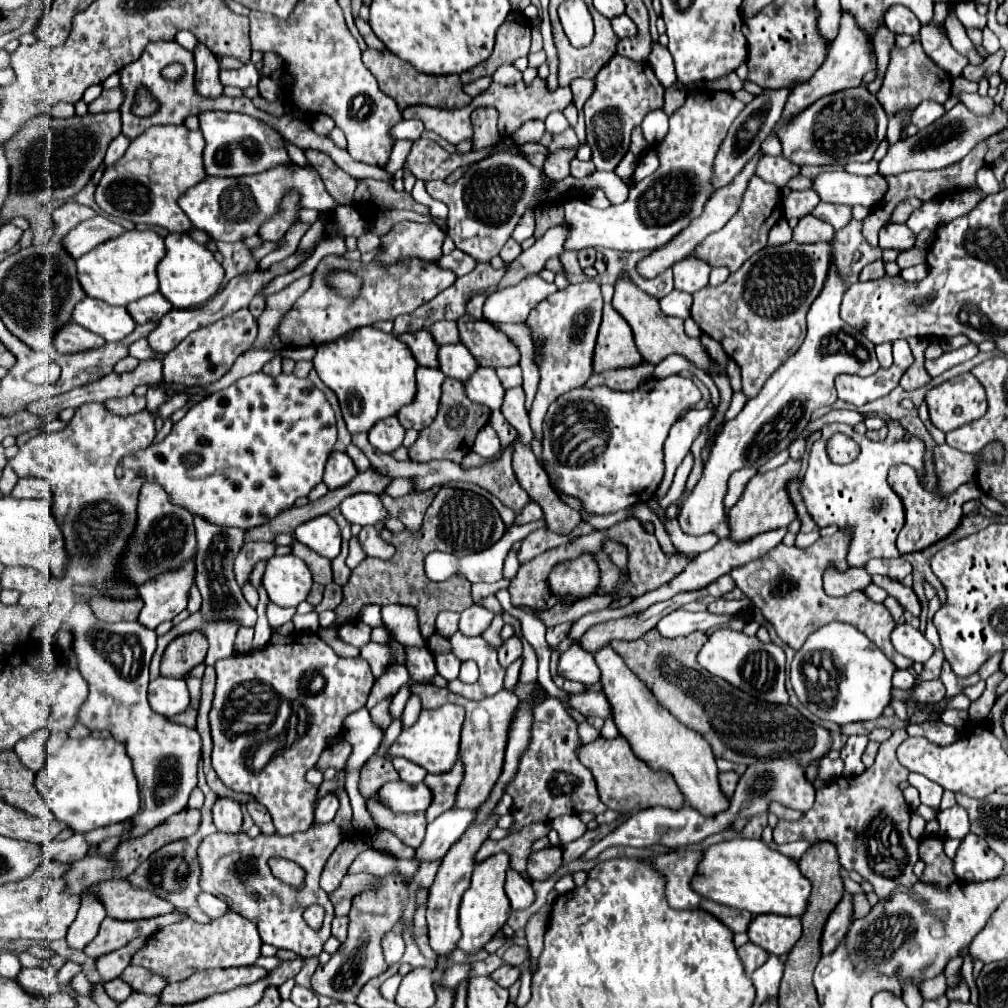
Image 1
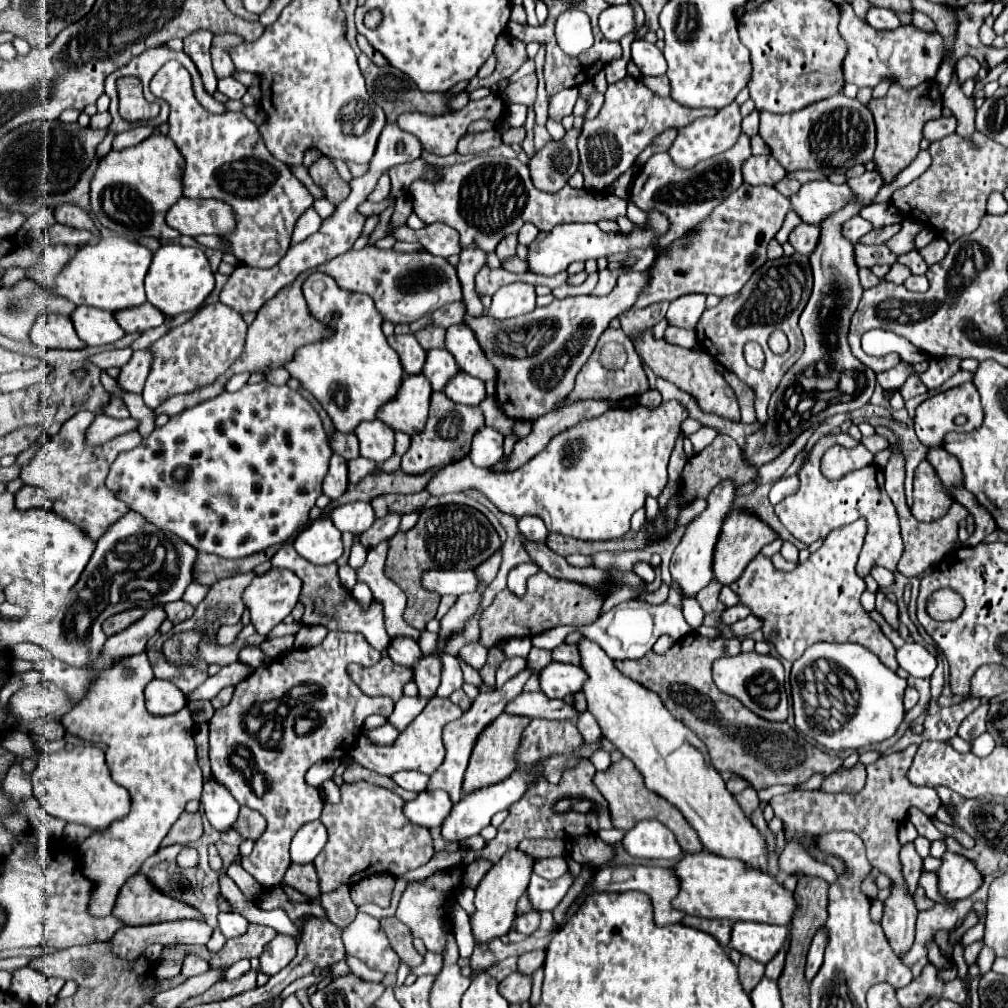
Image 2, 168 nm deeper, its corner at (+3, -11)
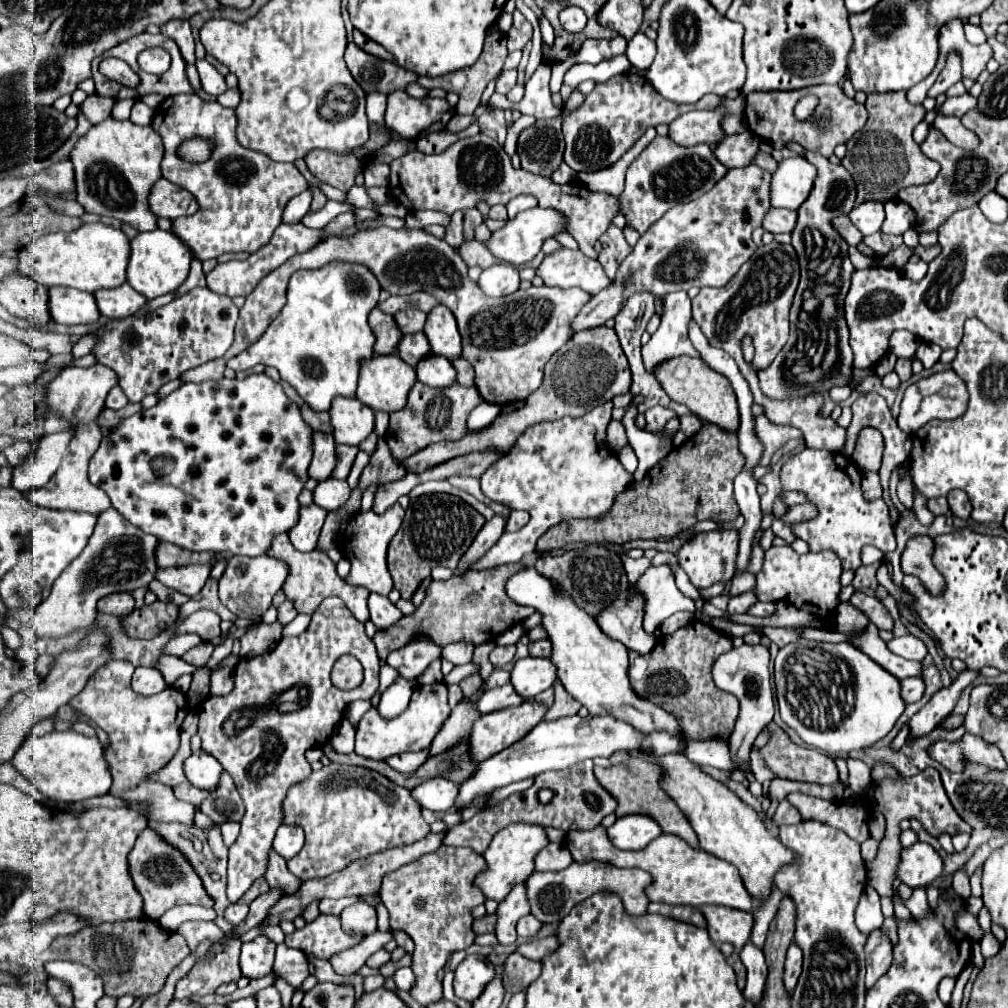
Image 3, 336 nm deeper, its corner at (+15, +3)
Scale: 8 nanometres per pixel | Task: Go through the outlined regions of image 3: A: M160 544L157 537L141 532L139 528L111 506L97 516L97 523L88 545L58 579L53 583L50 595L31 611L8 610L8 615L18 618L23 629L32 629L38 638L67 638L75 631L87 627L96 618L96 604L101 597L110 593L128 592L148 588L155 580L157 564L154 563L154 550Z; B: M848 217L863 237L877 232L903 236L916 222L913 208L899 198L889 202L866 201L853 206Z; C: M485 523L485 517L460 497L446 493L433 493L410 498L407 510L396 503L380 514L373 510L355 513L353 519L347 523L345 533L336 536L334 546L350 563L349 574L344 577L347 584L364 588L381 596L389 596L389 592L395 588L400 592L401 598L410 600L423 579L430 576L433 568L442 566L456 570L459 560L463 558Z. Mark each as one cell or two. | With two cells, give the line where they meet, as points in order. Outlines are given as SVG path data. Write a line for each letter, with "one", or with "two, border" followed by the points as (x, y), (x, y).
A: one
B: two, border (884, 202), (883, 217), (881, 231)
C: two, border (406, 510), (399, 529), (389, 542), (386, 553), (386, 564), (394, 587)

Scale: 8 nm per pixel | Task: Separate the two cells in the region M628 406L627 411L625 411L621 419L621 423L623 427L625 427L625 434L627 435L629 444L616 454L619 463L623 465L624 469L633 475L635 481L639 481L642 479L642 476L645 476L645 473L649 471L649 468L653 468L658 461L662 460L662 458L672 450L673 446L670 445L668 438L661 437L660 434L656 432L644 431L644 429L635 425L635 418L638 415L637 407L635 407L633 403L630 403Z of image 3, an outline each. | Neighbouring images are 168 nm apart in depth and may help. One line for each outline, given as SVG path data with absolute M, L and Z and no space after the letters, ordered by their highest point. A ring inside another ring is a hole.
M633 403L628 406L621 423L625 427L628 443L639 460L637 471L633 474L634 480L639 481L649 471L649 468L653 468L672 450L673 446L670 445L668 438L661 437L656 432L644 431L644 429L635 425L635 418L638 415L637 407Z
M627 444L616 454L619 463L623 465L624 469L626 469L628 473L633 475L635 471L637 471L636 468L639 466L639 460L637 459L633 448Z

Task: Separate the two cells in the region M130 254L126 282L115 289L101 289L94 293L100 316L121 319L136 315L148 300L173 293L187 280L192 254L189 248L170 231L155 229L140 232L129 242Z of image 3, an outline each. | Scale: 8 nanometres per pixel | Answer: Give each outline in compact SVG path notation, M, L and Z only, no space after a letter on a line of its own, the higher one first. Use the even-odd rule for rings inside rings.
M157 228L154 231L140 232L129 242L129 247L126 283L147 300L173 293L187 280L192 254L171 230Z
M129 283L115 289L101 289L94 293L100 316L107 319L121 319L136 315L148 300L141 296Z

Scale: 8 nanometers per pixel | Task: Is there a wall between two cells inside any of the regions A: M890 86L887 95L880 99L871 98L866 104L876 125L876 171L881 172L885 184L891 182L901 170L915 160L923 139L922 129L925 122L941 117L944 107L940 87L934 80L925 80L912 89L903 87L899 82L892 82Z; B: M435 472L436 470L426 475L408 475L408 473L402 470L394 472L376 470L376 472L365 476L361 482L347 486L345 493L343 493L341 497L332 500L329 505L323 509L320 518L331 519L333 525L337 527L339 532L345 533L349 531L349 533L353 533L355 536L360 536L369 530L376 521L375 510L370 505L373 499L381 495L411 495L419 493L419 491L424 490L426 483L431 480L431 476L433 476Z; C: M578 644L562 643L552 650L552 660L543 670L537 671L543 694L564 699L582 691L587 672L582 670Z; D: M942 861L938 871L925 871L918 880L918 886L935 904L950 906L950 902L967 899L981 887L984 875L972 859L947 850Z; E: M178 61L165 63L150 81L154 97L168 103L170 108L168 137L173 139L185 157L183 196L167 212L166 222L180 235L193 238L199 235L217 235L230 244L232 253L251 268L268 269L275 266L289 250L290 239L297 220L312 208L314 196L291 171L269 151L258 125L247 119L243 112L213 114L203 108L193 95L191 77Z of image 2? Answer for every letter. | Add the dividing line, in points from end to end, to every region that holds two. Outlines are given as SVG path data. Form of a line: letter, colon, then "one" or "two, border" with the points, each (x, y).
A: one
B: two, border (369, 503), (354, 501), (340, 504), (328, 515), (328, 518)
C: two, border (551, 661), (557, 660), (579, 665)
D: two, border (936, 872), (938, 890), (949, 902)
E: two, border (184, 197), (217, 198), (224, 200), (233, 208), (236, 228), (231, 233), (222, 236)

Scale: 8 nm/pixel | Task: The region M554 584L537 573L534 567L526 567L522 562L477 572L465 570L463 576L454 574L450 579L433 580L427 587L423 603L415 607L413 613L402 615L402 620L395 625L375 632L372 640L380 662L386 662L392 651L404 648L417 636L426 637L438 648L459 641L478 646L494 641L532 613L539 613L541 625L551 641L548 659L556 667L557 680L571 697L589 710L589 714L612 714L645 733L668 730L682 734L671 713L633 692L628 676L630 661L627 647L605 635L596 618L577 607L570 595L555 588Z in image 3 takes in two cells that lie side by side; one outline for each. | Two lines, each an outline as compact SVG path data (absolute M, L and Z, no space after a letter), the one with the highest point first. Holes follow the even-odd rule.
M518 562L477 572L465 570L463 576L454 574L450 579L431 581L423 603L415 607L413 613L402 615L402 620L395 625L375 632L372 640L380 662L386 662L392 651L404 648L416 640L417 636L426 637L433 641L434 645L438 645L438 648L459 641L478 646L494 641L512 625L521 624L532 613L536 613L535 609L514 604L513 600L506 596L505 584L510 574L517 573L517 570L524 567L526 566L522 562Z
M524 567L517 570L517 573L510 574L505 591L506 596L517 606L533 608L540 614L541 625L552 645L548 659L556 667L560 685L565 687L567 693L581 706L586 707L592 716L612 714L645 733L668 730L670 733L682 734L671 713L666 713L658 705L639 698L633 692L628 676L630 661L627 647L605 635L596 618L590 617L583 609L577 607L570 595L555 588L554 584L552 580L537 573L534 567Z

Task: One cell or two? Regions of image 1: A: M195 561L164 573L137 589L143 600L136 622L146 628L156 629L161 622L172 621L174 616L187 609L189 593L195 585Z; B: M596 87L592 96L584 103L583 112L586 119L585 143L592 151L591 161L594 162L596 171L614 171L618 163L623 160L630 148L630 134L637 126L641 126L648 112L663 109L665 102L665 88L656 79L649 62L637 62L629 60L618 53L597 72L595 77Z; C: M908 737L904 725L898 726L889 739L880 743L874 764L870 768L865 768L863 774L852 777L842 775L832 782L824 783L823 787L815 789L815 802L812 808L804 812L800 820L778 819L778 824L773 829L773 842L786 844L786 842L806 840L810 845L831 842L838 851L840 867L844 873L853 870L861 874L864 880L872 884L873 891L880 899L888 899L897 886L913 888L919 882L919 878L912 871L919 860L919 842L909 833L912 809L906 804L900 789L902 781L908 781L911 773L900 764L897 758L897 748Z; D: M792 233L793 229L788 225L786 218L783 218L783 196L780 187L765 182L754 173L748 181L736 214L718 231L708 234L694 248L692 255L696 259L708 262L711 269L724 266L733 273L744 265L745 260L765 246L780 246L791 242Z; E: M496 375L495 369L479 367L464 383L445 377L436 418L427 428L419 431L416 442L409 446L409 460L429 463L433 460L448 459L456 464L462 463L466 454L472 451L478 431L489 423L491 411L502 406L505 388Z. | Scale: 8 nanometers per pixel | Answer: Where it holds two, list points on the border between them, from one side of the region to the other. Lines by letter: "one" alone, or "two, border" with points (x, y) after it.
A: one
B: one
C: one
D: two, border (782, 218), (769, 230), (767, 244)
E: two, border (463, 383), (465, 395), (469, 399), (481, 403), (490, 411)

